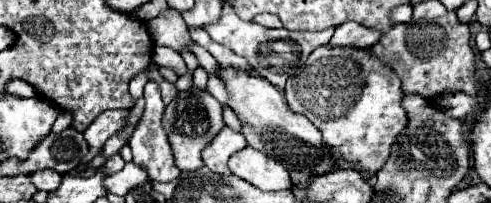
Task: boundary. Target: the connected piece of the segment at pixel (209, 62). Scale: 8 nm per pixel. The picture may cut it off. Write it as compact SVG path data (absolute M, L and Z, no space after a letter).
M195 42L191 44L191 48L189 48L189 50L197 56L199 64L201 64L209 74L213 74L213 70L217 68L217 66L215 66L215 64L217 64L217 62L215 62L215 58L213 58L205 48L199 48L199 44L195 44Z

